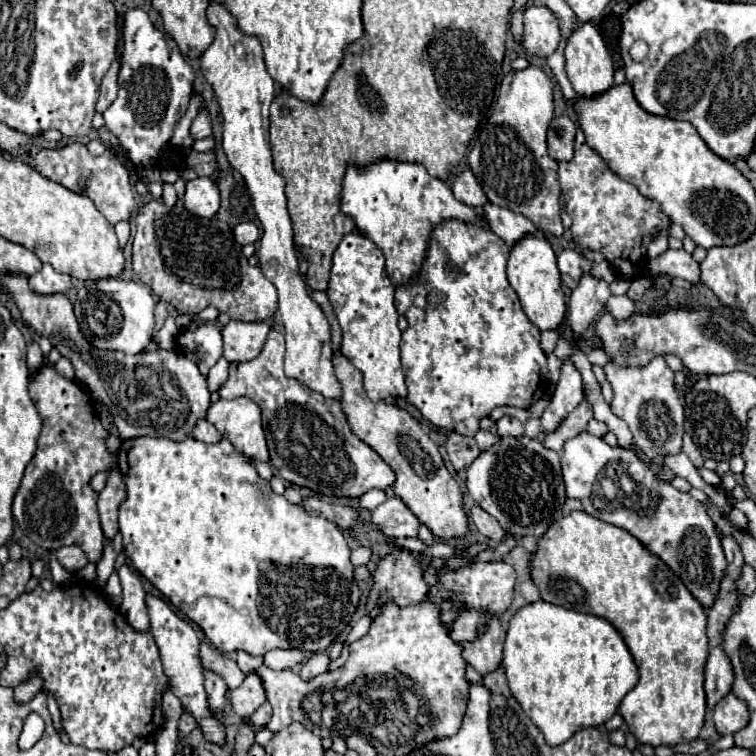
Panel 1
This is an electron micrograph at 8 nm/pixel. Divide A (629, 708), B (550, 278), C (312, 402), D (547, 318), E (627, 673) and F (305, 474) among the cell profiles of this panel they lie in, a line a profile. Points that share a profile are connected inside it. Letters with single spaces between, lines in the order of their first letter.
A
B D
C F
E

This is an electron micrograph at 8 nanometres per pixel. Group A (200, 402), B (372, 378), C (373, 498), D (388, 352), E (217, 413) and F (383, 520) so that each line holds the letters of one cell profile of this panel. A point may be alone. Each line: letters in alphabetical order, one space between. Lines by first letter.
A
B D
C
E
F

